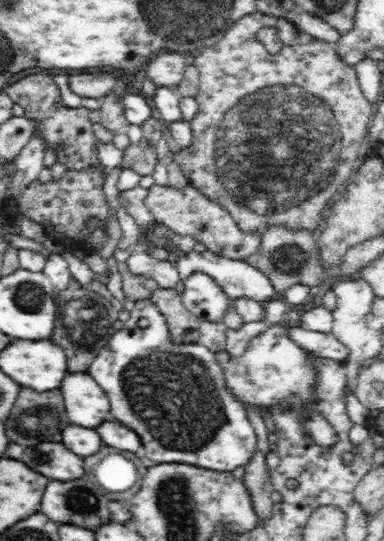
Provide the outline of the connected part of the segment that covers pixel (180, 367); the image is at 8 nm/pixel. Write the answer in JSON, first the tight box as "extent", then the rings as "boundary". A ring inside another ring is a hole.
{"extent":[89,299,259,472],"boundary":[[[149,299],[135,302],[130,318],[99,352],[93,366],[89,368],[89,374],[95,376],[99,386],[109,396],[111,414],[123,424],[137,428],[143,438],[142,442],[145,442],[145,448],[155,448],[147,450],[153,460],[179,462],[206,470],[229,472],[237,468],[245,469],[255,459],[259,438],[247,418],[245,407],[226,391],[215,353],[199,343],[173,344],[165,319]],[[139,410],[145,410],[147,414],[151,410],[153,420],[141,420]]]}

